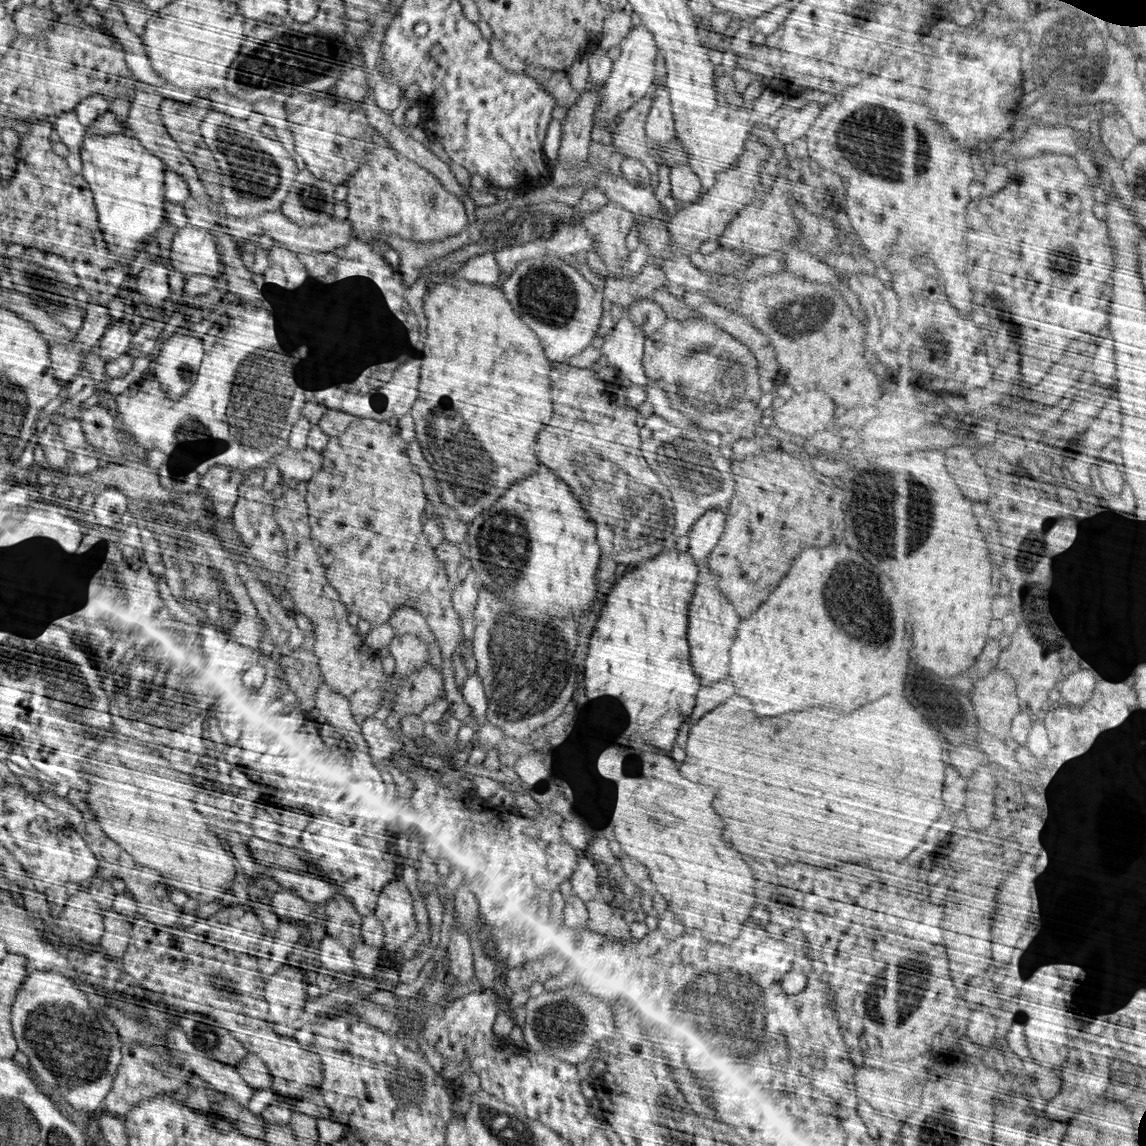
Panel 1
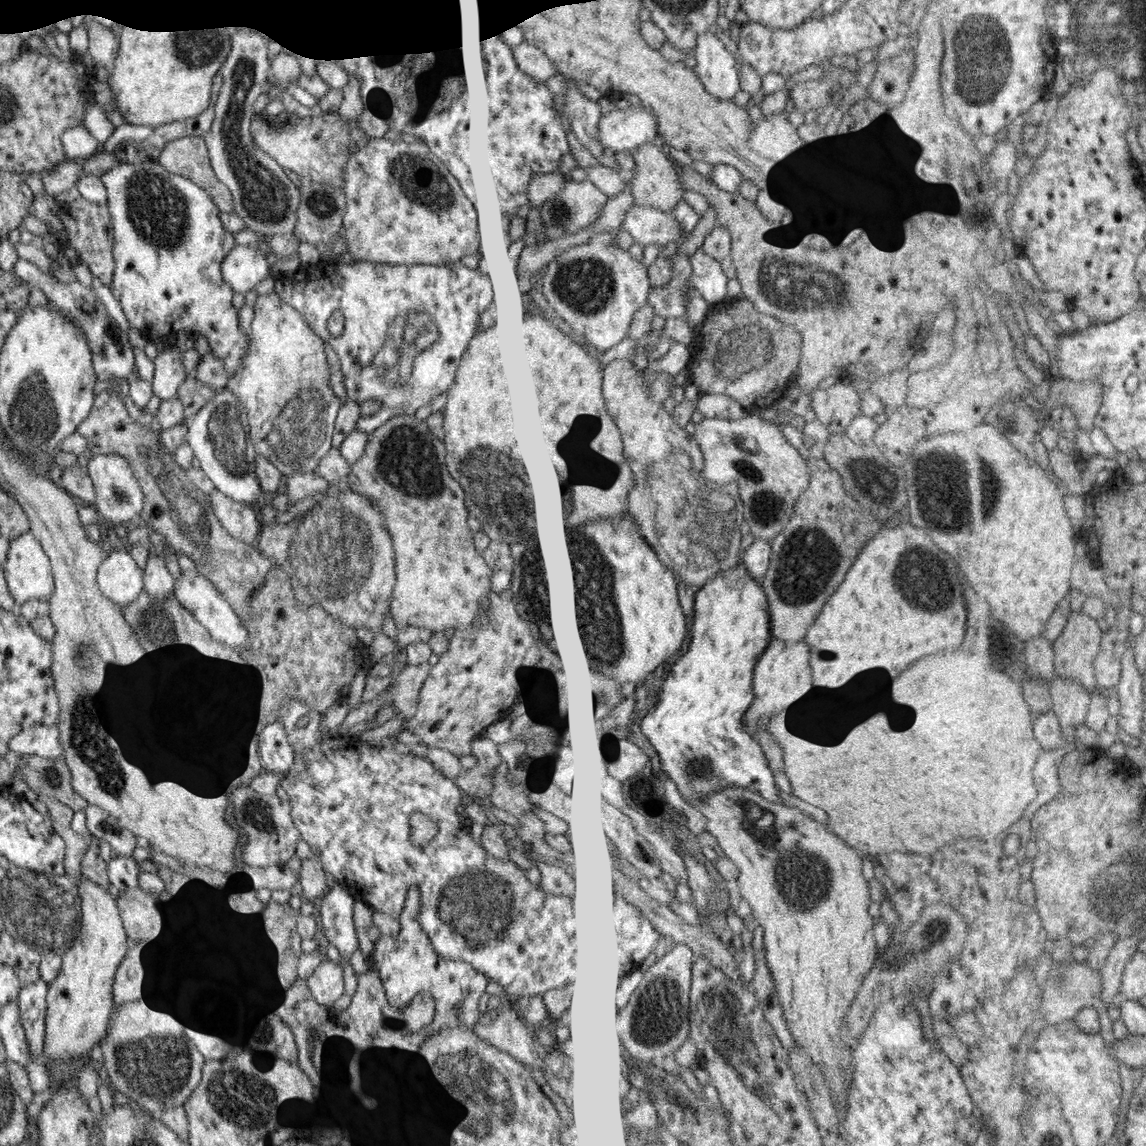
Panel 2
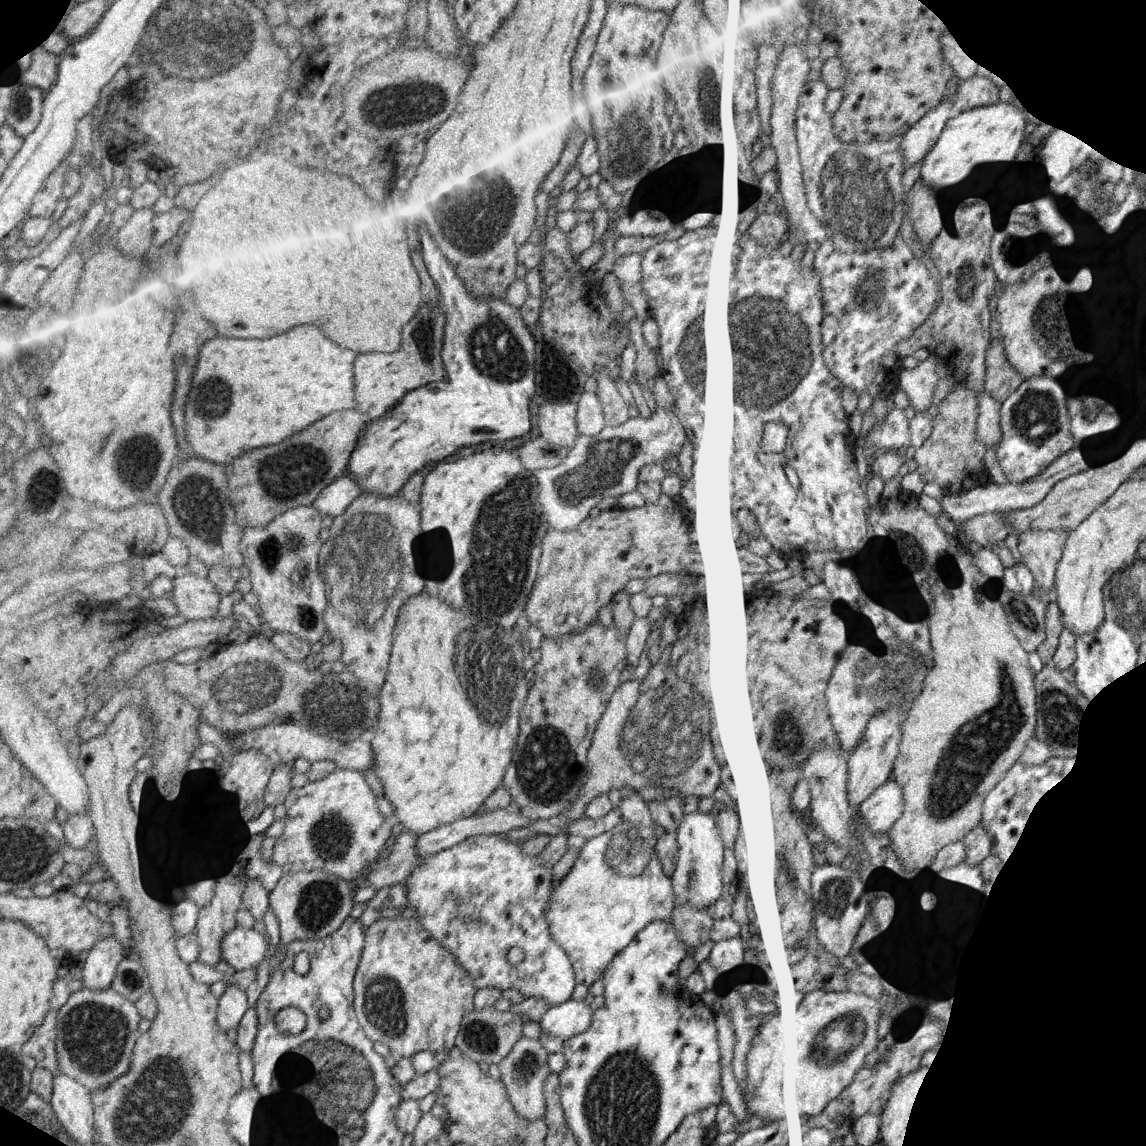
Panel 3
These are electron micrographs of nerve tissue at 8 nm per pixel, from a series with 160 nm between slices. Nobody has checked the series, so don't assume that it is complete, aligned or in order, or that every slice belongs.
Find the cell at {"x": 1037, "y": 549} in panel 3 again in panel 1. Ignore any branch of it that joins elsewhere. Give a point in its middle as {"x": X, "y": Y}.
{"x": 86, "y": 919}

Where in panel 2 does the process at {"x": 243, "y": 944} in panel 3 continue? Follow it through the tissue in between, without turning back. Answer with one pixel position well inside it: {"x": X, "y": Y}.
{"x": 623, "y": 130}

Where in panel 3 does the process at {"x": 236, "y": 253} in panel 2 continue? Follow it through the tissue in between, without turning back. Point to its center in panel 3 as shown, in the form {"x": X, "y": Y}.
{"x": 563, "y": 1020}

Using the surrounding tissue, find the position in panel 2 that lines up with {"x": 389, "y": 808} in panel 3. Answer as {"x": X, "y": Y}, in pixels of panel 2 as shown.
{"x": 545, "y": 335}

